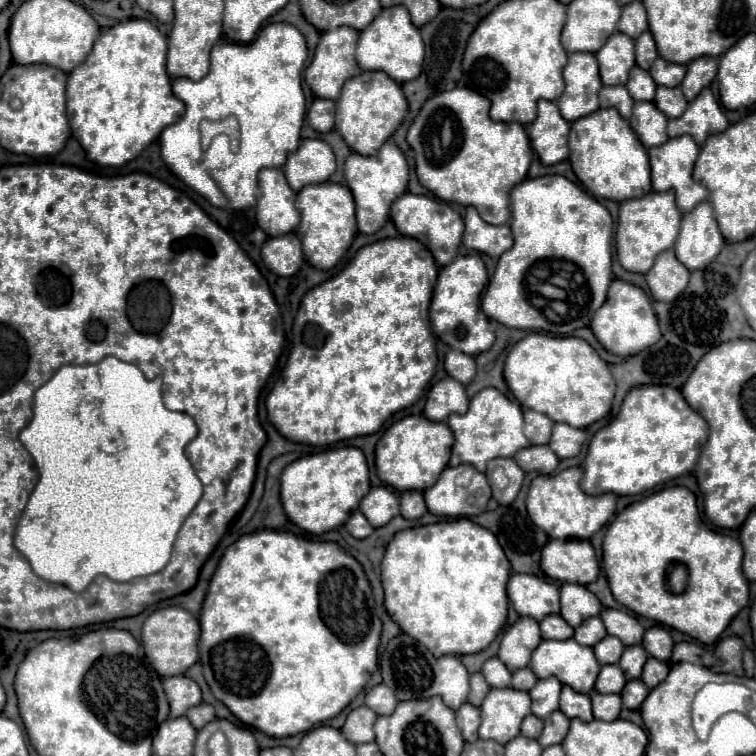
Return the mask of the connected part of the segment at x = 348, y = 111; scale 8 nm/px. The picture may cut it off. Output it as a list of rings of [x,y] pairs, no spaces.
[[[379,70],[361,72],[359,76],[347,80],[347,84],[341,90],[341,96],[337,100],[335,128],[341,132],[341,136],[353,152],[371,156],[371,152],[377,152],[379,146],[399,128],[405,112],[407,100],[403,96],[401,86],[395,80],[391,80],[385,72]]]

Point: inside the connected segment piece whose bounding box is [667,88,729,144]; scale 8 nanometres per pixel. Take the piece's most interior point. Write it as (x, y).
(704, 115)

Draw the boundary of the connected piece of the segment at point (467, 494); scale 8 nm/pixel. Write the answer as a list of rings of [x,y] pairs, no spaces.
[[[459,464],[455,468],[447,466],[441,472],[439,480],[429,490],[425,490],[423,494],[425,494],[427,510],[431,514],[449,516],[449,518],[471,518],[471,516],[477,516],[477,514],[487,510],[487,502],[491,498],[491,488],[489,488],[485,474],[481,474],[479,470],[475,470],[469,464]]]

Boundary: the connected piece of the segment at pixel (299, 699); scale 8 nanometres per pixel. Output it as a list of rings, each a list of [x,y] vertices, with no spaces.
[[[257,530],[253,534],[241,536],[233,542],[219,560],[219,566],[209,582],[209,590],[203,602],[203,610],[199,616],[201,622],[201,638],[199,638],[199,654],[203,664],[203,676],[217,700],[221,700],[241,722],[253,726],[267,736],[285,738],[307,732],[313,726],[323,724],[325,720],[335,718],[367,684],[371,674],[377,670],[377,650],[381,638],[382,623],[377,616],[373,616],[373,592],[369,580],[361,568],[361,564],[347,554],[337,542],[309,540],[295,536],[291,532],[281,530]]]

